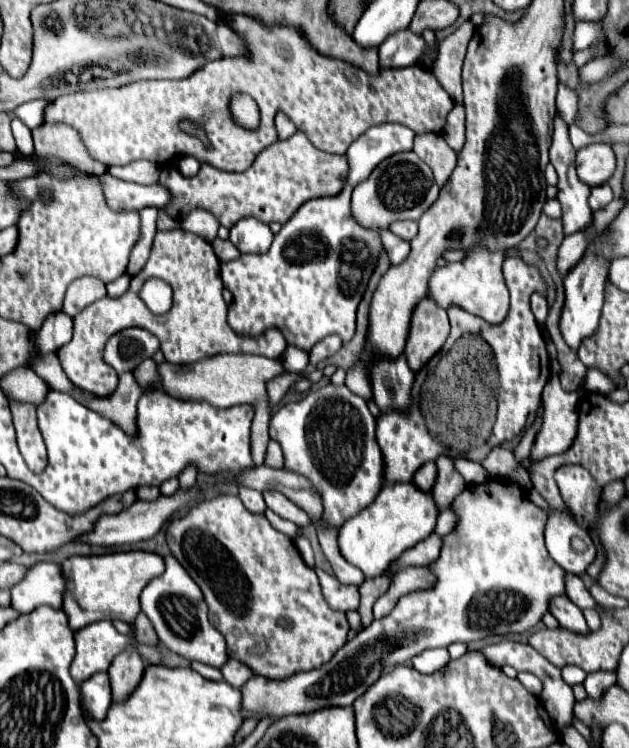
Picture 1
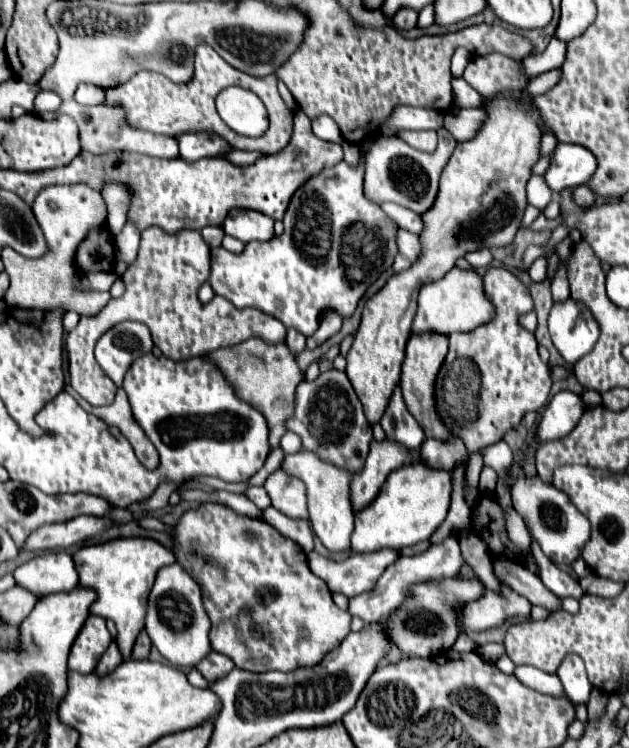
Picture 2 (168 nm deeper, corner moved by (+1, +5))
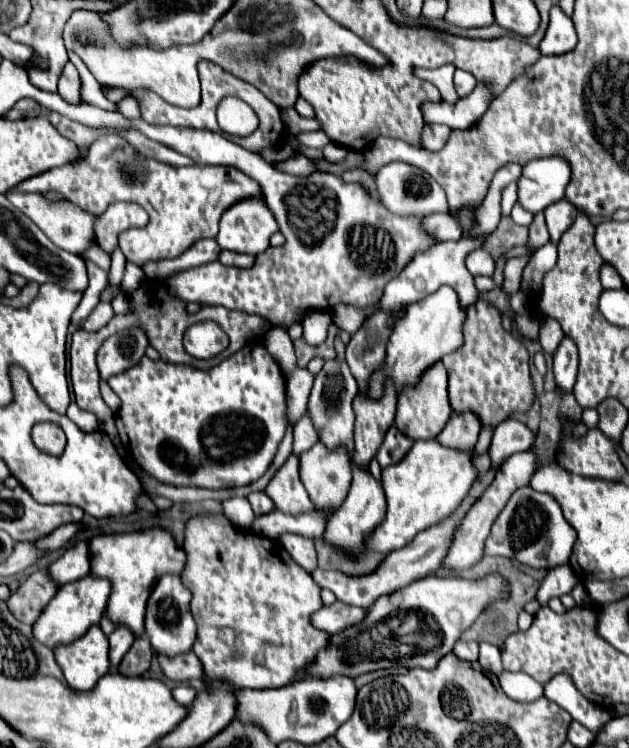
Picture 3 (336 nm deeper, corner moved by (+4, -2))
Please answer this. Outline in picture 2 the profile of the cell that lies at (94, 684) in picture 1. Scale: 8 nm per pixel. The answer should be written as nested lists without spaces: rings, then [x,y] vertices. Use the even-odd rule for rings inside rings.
[[[112,642],[112,646],[104,652],[104,656],[100,658],[100,662],[98,662],[94,672],[96,672],[96,676],[108,676],[108,674],[112,674],[116,670],[116,666],[120,662],[122,662],[122,658],[120,658],[118,646],[116,646],[116,642]]]

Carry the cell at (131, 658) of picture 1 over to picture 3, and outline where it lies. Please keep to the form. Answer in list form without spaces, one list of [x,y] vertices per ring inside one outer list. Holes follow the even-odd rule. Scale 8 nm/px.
[[[151,527],[135,533],[109,533],[91,539],[91,575],[109,579],[113,589],[109,595],[107,617],[117,625],[129,625],[139,637],[143,633],[145,603],[159,577],[173,573],[179,575],[185,567],[185,551],[177,547],[169,529]]]

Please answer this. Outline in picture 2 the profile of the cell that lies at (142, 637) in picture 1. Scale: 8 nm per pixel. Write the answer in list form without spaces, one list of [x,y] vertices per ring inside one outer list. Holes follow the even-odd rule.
[[[142,630],[142,632],[138,634],[138,638],[136,638],[136,644],[134,644],[134,650],[132,650],[132,658],[134,658],[134,660],[148,658],[150,648],[152,648],[152,642],[150,642],[146,630]]]

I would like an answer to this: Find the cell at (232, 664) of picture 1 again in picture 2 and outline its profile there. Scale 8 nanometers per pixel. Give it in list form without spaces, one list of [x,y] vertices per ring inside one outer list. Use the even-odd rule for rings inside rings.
[[[212,652],[212,654],[208,654],[208,658],[204,658],[204,662],[200,662],[196,668],[200,668],[200,672],[204,674],[204,678],[206,678],[210,684],[214,684],[216,680],[224,678],[226,674],[230,674],[236,666],[234,666],[234,662],[232,662],[228,656],[218,654],[218,652]]]

